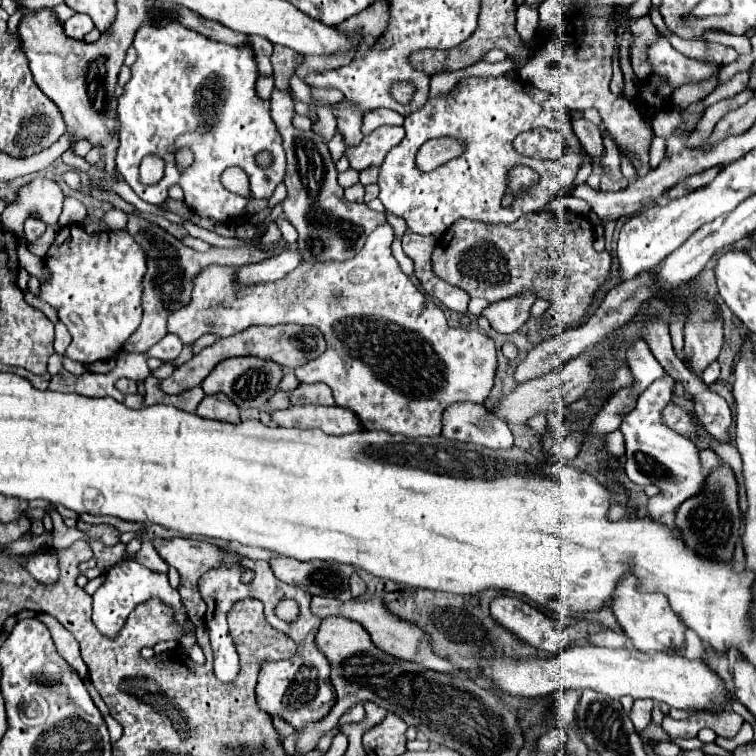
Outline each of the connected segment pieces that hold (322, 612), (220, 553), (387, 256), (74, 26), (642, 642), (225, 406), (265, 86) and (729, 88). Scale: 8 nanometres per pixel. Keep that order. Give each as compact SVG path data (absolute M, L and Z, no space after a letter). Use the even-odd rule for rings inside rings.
M313 596L311 600L311 612L319 618L325 618L325 616L343 616L343 618L349 618L349 620L357 620L359 624L365 626L365 630L371 634L371 640L373 644L391 654L391 656L397 656L397 658L405 658L405 660L417 660L419 664L423 666L431 666L433 670L459 670L455 664L435 656L429 648L429 642L427 642L427 636L425 632L411 624L411 622L405 622L405 620L399 620L395 618L393 614L389 614L385 608L383 608L383 602L381 600L349 600L349 602L341 602L341 600L335 600L335 598L323 598L323 596Z
M155 538L153 540L157 552L161 554L161 558L171 564L173 568L179 570L181 574L181 586L179 586L179 594L183 598L183 604L187 606L187 612L191 616L191 620L195 624L203 622L203 618L206 611L206 604L199 594L199 578L207 572L207 570L213 570L215 566L241 566L241 562L245 560L245 556L241 554L235 554L235 552L229 552L229 550L223 550L215 544L209 544L209 542L203 542L203 540L193 540L193 538Z
M389 224L377 226L363 250L345 262L303 262L285 278L271 284L257 284L235 296L231 266L209 266L195 278L193 298L189 306L175 312L175 334L183 344L195 342L207 332L215 332L219 338L237 334L253 324L311 324L317 326L325 340L327 350L315 360L295 368L295 376L305 382L325 382L333 390L337 406L353 410L363 428L383 430L403 436L437 436L441 432L443 410L459 400L483 402L493 386L497 368L495 344L479 330L449 328L443 310L429 302L413 282L399 270L391 254L393 230Z
M75 14L65 22L65 32L71 38L83 38L87 32L91 32L95 28L95 24L91 22L91 18L87 14Z
M623 574L619 586L615 588L611 608L615 612L619 626L625 630L625 634L633 640L635 648L641 652L649 652L649 650L667 652L669 648L679 646L685 640L687 628L683 626L683 622L679 622L679 618L675 618L675 612L671 610L667 596L659 592L641 592L635 574Z
M221 392L205 396L197 408L197 414L209 420L221 420L221 422L231 422L231 424L239 422L239 408Z
M269 76L269 78L259 78L257 80L257 94L261 98L271 98L271 92L275 88L275 78Z
M750 70L739 72L739 74L735 74L727 84L723 84L723 86L719 86L719 88L715 88L715 90L706 96L702 102L711 106L725 98L731 98L731 96L735 96L748 85L748 78L750 76Z

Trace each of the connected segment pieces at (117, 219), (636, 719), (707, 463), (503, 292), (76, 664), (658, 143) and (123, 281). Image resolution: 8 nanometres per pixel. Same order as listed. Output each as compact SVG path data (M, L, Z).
M109 210L109 212L105 212L103 222L107 224L107 230L125 228L125 214L121 210Z
M635 700L633 708L631 708L631 722L635 724L635 728L645 728L651 722L651 708L653 708L653 700Z
M699 450L699 458L701 458L701 464L703 464L703 468L707 468L707 470L713 470L715 466L719 466L721 462L717 460L717 456L715 456L715 452L713 450Z
M549 210L549 212L523 214L523 218L515 220L513 224L491 224L491 226L485 226L485 222L475 222L475 220L465 220L465 218L463 218L463 220L459 220L459 222L455 222L455 224L447 230L447 234L439 240L439 244L437 244L435 252L433 252L433 272L435 272L441 280L445 280L447 284L457 286L457 288L463 288L471 298L485 298L485 300L489 300L489 302L497 302L497 300L515 296L515 294L519 294L519 292L523 292L523 290L533 290L533 292L537 294L537 298L547 298L547 300L553 302L553 308L549 308L549 310L545 312L547 320L544 320L544 325L547 328L551 328L551 326L565 326L565 324L577 322L577 320L585 314L585 310L587 310L589 304L591 304L593 294L595 294L597 288L605 282L605 278L607 278L607 274L609 274L609 270L611 270L611 256L609 256L609 252L605 252L605 250L603 250L603 252L597 252L597 250L593 248L593 240L595 240L593 226L591 226L591 222L589 222L585 216L577 216L577 222L571 222L571 220L567 220L565 216L561 218L561 214L557 214L557 212L553 212L553 210Z
M45 613L38 614L37 619L49 628L55 647L59 650L59 654L69 662L69 666L73 666L73 668L77 670L77 674L79 674L81 678L85 678L85 676L87 676L87 666L85 666L85 662L81 660L79 644L77 644L74 636L51 615Z
M655 136L653 138L653 144L651 144L651 168L659 166L659 162L665 158L665 138L659 138Z
M71 224L57 232L55 242L45 254L43 268L45 278L39 286L39 300L57 310L59 320L73 338L65 356L83 364L113 358L142 319L143 250L123 230L87 234L81 226Z

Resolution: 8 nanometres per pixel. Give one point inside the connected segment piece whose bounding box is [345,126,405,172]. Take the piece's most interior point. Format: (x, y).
(371, 150)

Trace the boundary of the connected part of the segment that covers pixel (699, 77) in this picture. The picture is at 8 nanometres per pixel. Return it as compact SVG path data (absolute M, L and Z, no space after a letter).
M659 34L657 42L649 46L649 62L653 66L653 74L665 78L671 88L709 80L719 70L719 66L713 62L701 62L683 56L663 34Z

